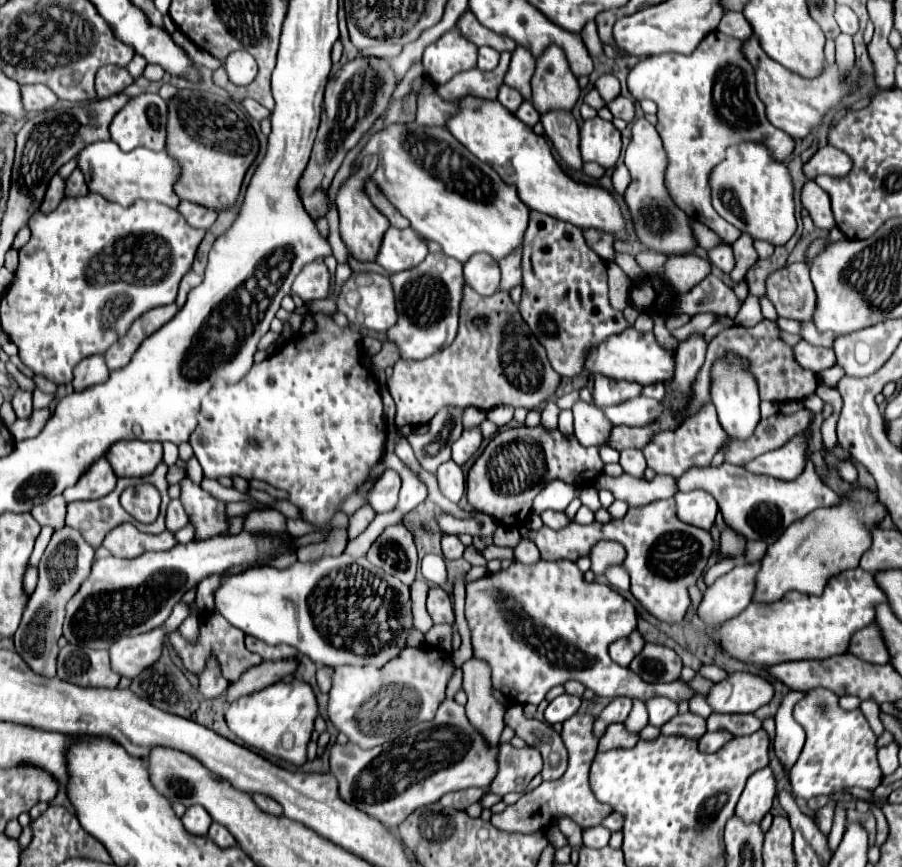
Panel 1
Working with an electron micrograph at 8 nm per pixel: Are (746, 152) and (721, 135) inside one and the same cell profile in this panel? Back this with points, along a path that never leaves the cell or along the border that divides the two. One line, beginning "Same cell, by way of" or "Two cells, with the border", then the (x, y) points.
Two cells, with the border (710, 176), (712, 175), (712, 170), (726, 158), (726, 150), (741, 143), (753, 142), (766, 145), (775, 161), (785, 162)

